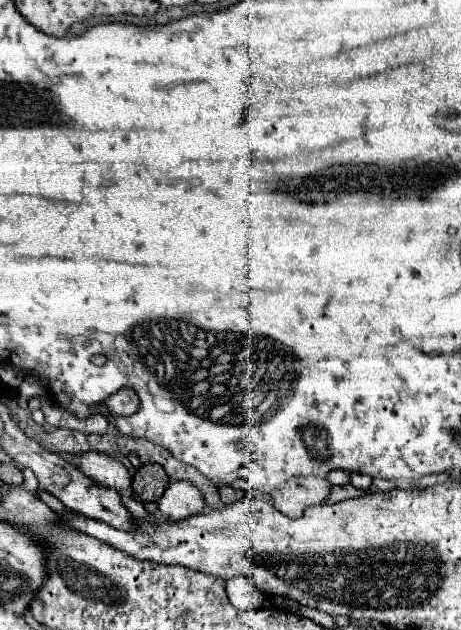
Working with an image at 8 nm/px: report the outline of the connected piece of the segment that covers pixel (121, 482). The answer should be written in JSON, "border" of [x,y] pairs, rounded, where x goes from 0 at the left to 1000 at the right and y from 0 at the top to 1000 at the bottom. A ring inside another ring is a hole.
{"border":[[[189,719],[189,722],[163,722],[158,725],[158,735],[171,738],[171,744],[197,757],[202,763],[228,770],[228,773],[241,773],[249,779],[262,783],[262,795],[267,802],[302,824],[310,827],[323,825],[330,832],[341,832],[343,827],[334,821],[315,811],[315,805],[293,795],[284,789],[284,757],[275,751],[275,744],[254,732],[254,729],[241,729],[232,722],[215,722],[215,719]]]}

